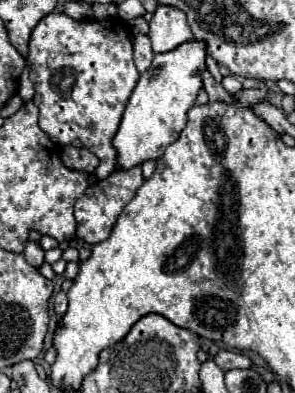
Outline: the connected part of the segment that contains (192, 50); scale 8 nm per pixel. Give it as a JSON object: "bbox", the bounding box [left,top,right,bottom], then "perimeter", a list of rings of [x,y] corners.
{"bbox":[113,39,207,169],"perimeter":[[[193,39],[193,41],[181,43],[179,47],[175,47],[175,51],[157,53],[153,57],[151,67],[141,73],[141,77],[139,77],[139,81],[137,81],[137,85],[135,85],[129,101],[127,101],[123,121],[121,121],[119,131],[113,139],[113,145],[117,149],[117,169],[131,169],[131,167],[135,167],[139,163],[145,163],[149,159],[159,159],[163,155],[165,147],[171,145],[173,141],[177,141],[179,133],[183,131],[183,127],[187,123],[187,111],[195,105],[197,93],[203,87],[201,69],[203,71],[207,69],[205,55],[207,55],[207,45],[203,41]]]}

